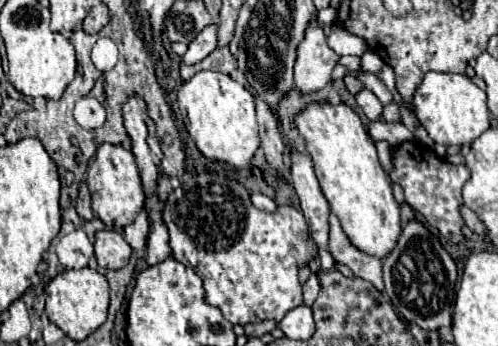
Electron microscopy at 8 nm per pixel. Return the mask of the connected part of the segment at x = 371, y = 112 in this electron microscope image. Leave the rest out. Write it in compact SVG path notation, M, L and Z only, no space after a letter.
M363 88L363 90L357 94L357 104L363 108L363 112L365 112L365 116L367 116L369 120L379 120L379 118L381 118L383 104L377 100L377 96L375 96L371 90Z

